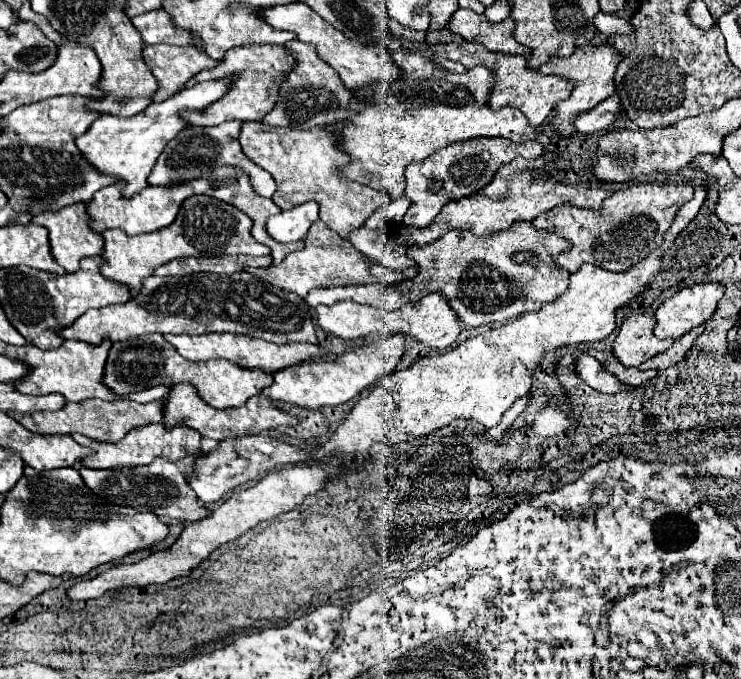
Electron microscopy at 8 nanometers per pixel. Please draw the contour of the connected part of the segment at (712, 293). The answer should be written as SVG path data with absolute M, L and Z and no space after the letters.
M697 283L681 289L655 311L655 333L659 339L679 339L693 327L705 323L725 293L723 283Z

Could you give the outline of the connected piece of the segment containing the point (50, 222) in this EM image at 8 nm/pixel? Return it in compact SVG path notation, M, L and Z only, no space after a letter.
M83 203L67 205L67 207L59 209L59 211L45 211L45 213L37 215L37 217L33 217L31 221L43 225L49 231L51 255L69 273L79 269L79 259L91 257L91 255L99 255L101 249L103 249L103 237L89 227L89 215L87 215Z

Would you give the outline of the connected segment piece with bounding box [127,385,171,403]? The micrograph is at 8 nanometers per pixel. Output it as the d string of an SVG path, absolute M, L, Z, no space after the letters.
M159 385L159 387L153 387L153 389L147 389L143 393L131 393L127 399L131 401L137 401L137 403L149 403L149 401L157 401L161 397L165 397L169 393L171 387L165 387L165 385Z

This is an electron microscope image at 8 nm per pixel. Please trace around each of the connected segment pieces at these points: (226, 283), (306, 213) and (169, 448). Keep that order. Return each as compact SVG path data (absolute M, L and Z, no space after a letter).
M247 271L233 275L195 273L191 277L151 275L143 281L143 289L135 299L103 309L89 309L73 325L57 331L63 339L77 339L89 345L99 345L103 339L117 343L149 333L241 333L271 343L317 343L309 305L295 293L277 289Z
M309 201L289 211L281 211L267 221L267 233L281 243L295 243L307 237L309 227L319 219L319 205Z
M149 423L143 425L141 429L131 429L119 443L99 443L93 439L87 439L83 435L71 433L71 437L79 445L87 445L93 449L93 455L87 455L81 459L81 465L91 467L91 469L117 469L117 467L133 467L133 465L149 465L155 457L167 457L171 461L179 461L187 455L195 455L201 451L201 435L195 429L189 427L175 427L167 431L161 423Z

